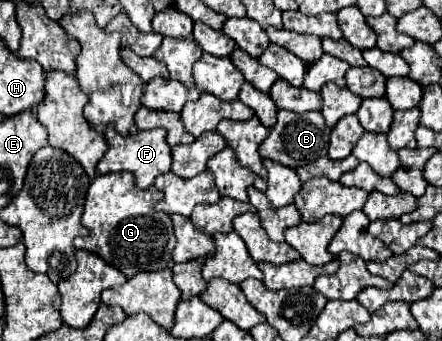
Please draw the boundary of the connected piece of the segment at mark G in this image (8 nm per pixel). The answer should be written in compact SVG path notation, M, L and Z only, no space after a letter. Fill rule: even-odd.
M121 171L111 175L97 175L91 183L85 199L85 211L81 223L89 229L87 237L77 237L75 247L93 251L107 263L117 267L127 277L139 271L159 271L173 265L171 253L175 247L175 235L171 217L155 211L157 201L163 193L155 187L139 189L133 173Z

